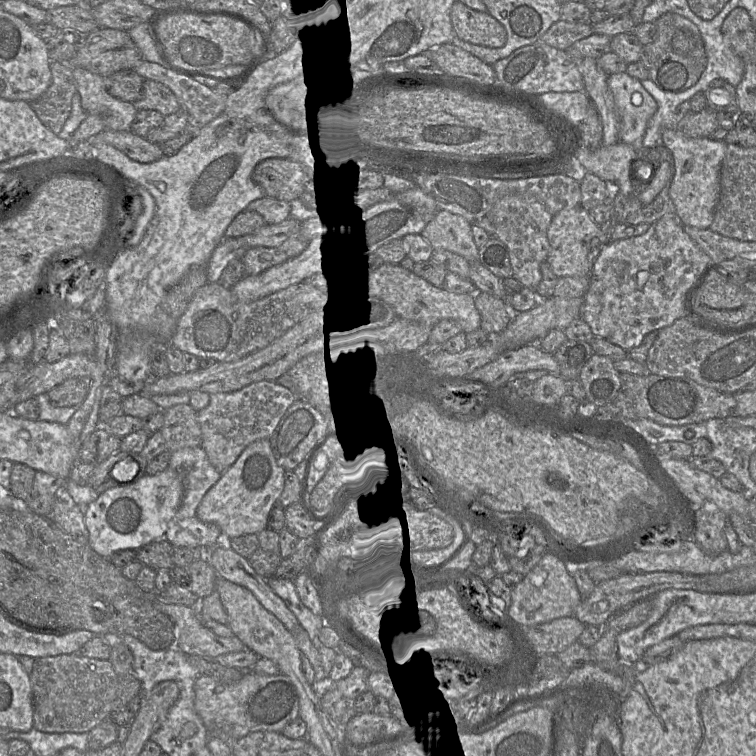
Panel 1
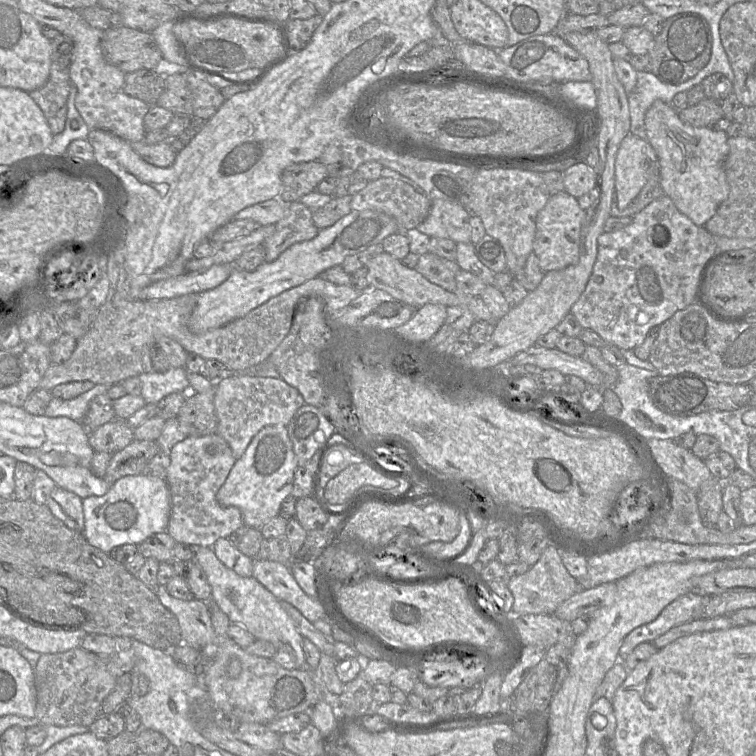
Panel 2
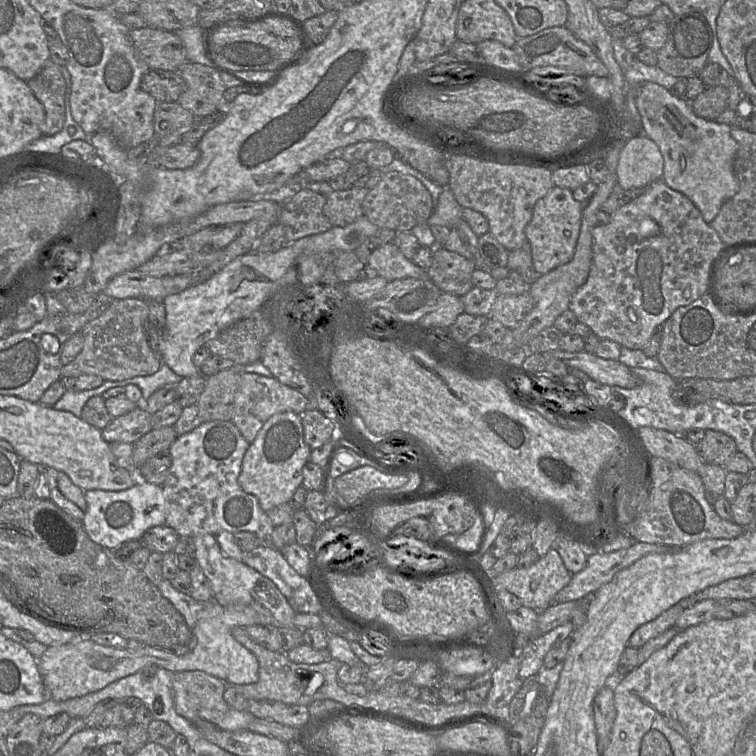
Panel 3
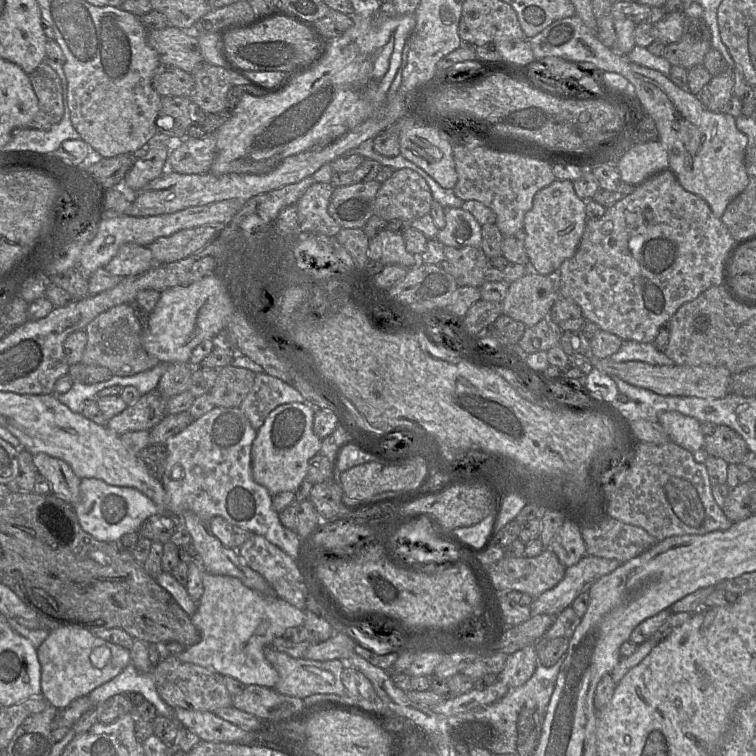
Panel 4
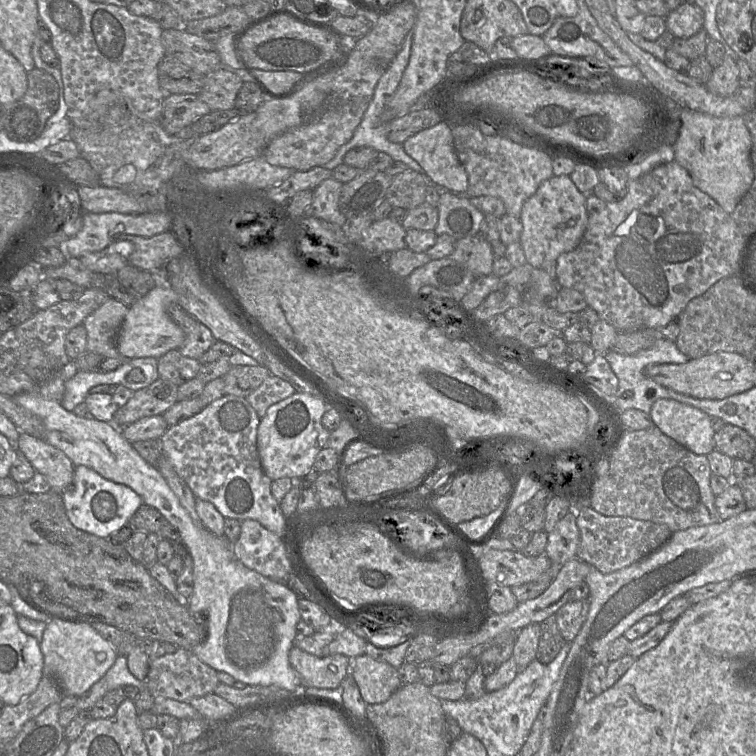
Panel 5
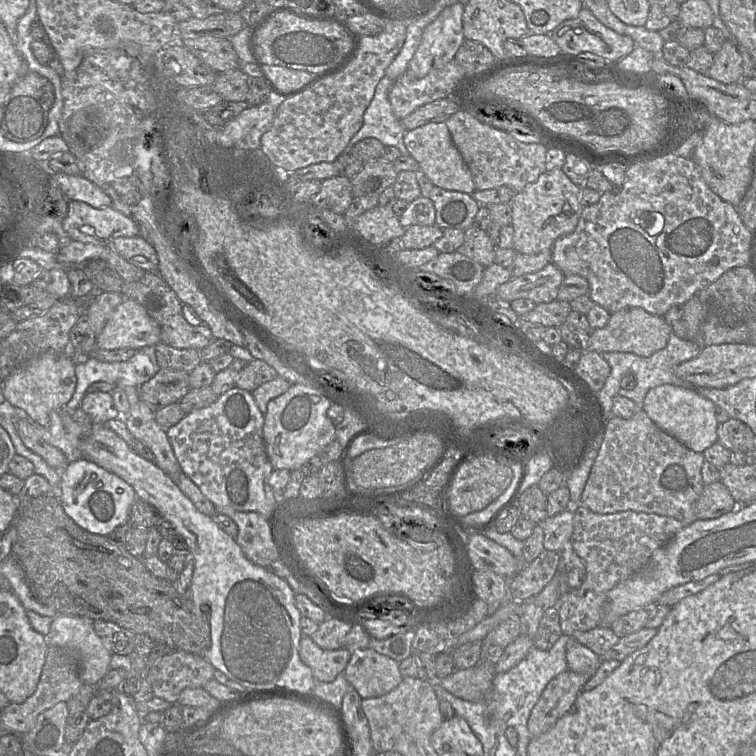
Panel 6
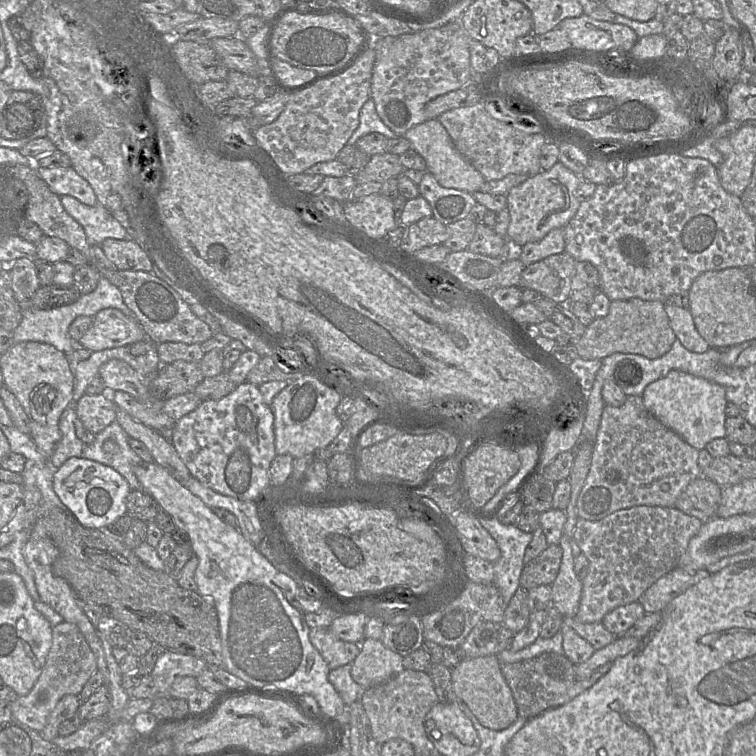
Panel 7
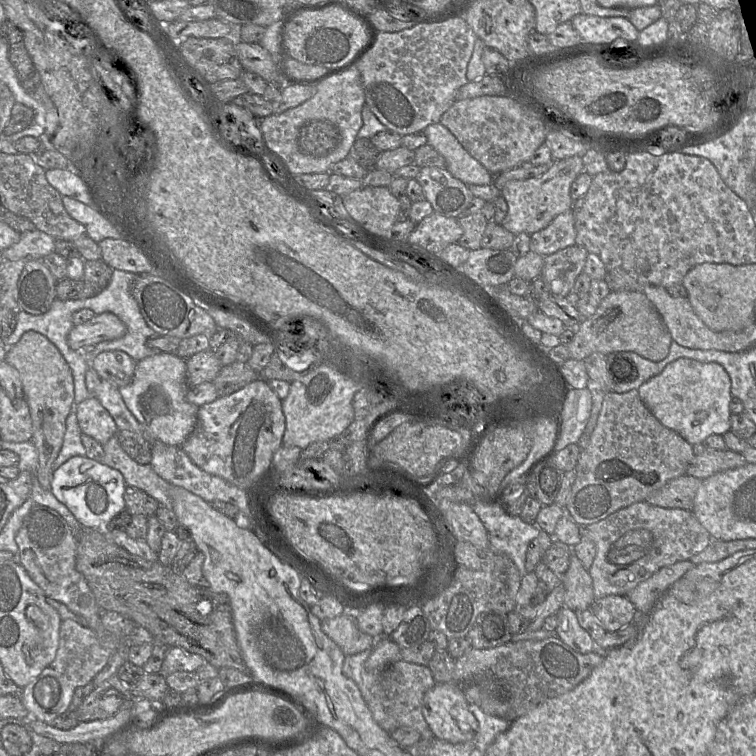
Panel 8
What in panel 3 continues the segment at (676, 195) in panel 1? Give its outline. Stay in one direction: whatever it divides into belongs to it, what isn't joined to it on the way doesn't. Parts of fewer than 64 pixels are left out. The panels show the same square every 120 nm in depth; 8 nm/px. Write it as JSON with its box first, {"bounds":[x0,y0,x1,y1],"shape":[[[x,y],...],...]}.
{"bounds":[635,81,740,224],"shape":[[[645,81],[635,87],[635,103],[640,114],[640,132],[657,144],[663,156],[662,180],[667,186],[689,198],[704,221],[710,224],[722,205],[740,188],[733,168],[738,143],[731,136],[731,126],[696,116],[689,101],[674,96],[668,89],[653,82]]]}

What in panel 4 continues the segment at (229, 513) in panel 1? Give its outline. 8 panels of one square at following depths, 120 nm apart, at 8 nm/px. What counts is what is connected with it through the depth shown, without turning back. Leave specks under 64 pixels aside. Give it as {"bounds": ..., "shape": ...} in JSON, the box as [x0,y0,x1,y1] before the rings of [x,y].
{"bounds":[251,402,322,497],"shape":[[[292,402],[277,406],[257,430],[251,447],[251,472],[254,481],[264,486],[273,497],[280,492],[295,491],[306,478],[308,461],[319,453],[322,440],[313,431],[314,409],[304,402]]]}

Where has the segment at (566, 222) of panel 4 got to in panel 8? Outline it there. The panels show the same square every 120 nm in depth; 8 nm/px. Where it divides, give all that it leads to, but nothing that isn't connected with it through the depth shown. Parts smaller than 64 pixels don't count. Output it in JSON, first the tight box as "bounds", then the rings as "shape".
{"bounds":[500,155,584,235],"shape":[[[574,155],[553,160],[548,171],[539,177],[508,181],[501,188],[501,196],[508,205],[508,212],[500,225],[514,235],[521,232],[531,235],[545,228],[557,215],[572,208],[570,187],[582,171],[584,171],[582,157]]]}

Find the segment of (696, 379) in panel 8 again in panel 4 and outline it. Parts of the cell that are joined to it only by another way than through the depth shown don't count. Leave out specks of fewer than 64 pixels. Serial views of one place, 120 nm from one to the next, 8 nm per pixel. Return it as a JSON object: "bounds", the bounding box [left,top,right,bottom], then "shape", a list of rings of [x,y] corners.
{"bounds":[658,411,705,456],"shape":[[[666,411],[659,414],[658,423],[663,427],[670,441],[696,456],[702,452],[705,436],[697,419],[677,411]]]}

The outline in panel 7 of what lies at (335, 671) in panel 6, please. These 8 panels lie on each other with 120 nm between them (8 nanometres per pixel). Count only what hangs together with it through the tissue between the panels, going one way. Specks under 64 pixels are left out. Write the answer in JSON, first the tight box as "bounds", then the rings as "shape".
{"bounds":[309,628,360,670],"shape":[[[311,628],[309,639],[330,670],[352,664],[360,653],[360,644],[342,641],[327,628]]]}

